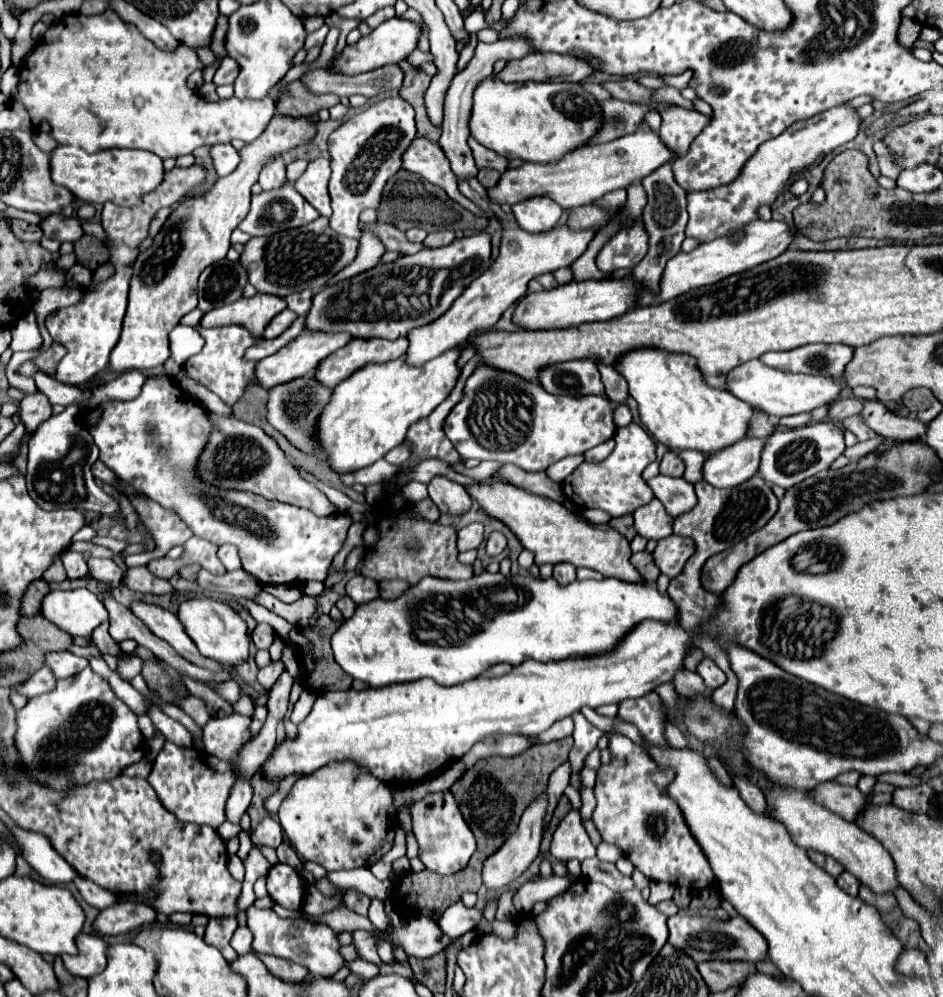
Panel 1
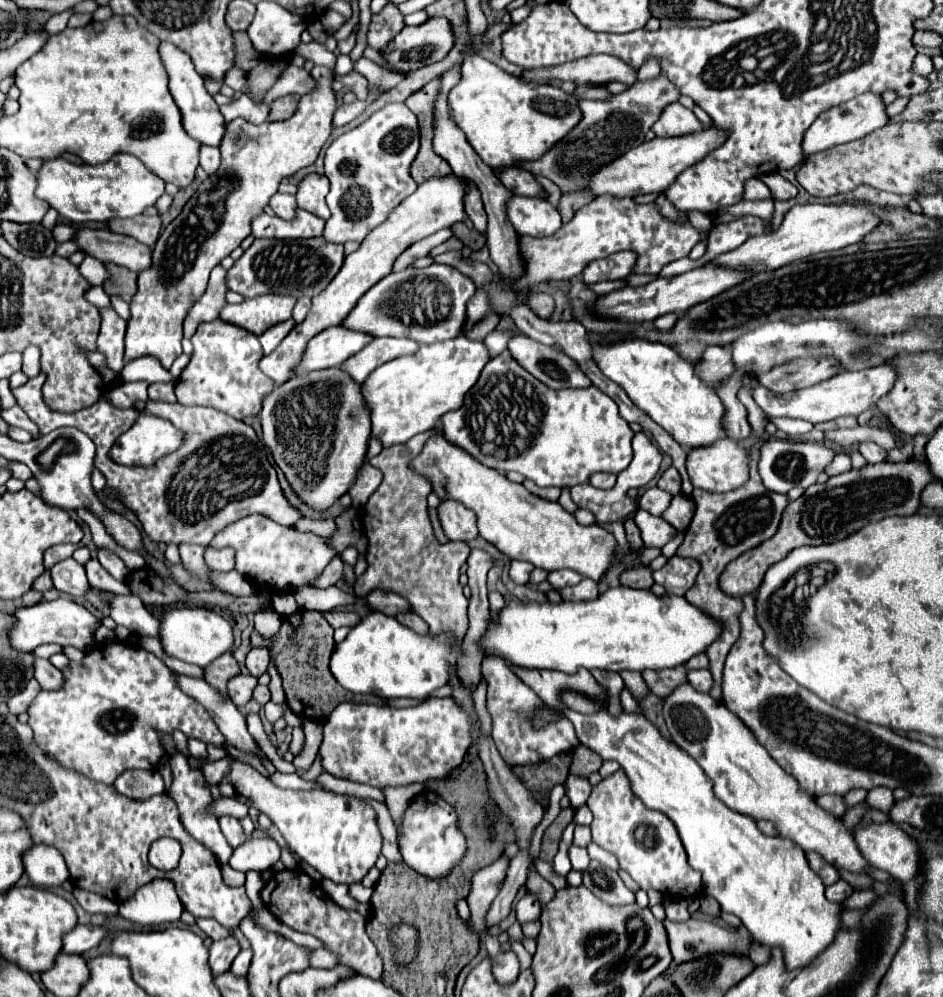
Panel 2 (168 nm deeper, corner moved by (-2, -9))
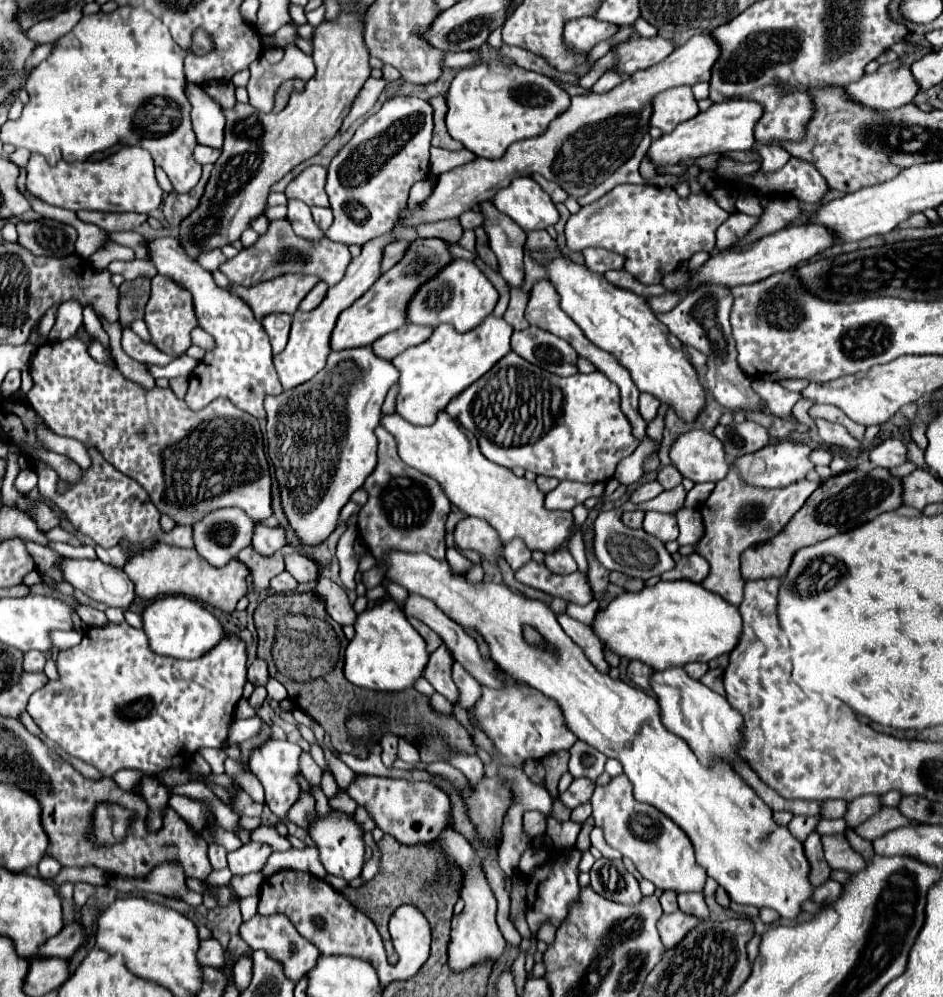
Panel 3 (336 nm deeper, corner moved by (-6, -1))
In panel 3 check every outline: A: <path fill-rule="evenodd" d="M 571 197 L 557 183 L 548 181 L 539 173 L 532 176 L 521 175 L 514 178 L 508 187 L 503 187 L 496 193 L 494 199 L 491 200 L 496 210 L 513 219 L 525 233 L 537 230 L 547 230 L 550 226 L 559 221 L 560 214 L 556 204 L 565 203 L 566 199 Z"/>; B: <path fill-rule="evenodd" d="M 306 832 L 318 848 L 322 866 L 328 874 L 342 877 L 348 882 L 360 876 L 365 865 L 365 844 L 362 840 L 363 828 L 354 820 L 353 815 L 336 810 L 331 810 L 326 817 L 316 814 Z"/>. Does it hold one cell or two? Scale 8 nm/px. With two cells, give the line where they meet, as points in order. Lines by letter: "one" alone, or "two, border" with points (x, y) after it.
A: two, border (530, 176), (543, 190), (555, 204)
B: one

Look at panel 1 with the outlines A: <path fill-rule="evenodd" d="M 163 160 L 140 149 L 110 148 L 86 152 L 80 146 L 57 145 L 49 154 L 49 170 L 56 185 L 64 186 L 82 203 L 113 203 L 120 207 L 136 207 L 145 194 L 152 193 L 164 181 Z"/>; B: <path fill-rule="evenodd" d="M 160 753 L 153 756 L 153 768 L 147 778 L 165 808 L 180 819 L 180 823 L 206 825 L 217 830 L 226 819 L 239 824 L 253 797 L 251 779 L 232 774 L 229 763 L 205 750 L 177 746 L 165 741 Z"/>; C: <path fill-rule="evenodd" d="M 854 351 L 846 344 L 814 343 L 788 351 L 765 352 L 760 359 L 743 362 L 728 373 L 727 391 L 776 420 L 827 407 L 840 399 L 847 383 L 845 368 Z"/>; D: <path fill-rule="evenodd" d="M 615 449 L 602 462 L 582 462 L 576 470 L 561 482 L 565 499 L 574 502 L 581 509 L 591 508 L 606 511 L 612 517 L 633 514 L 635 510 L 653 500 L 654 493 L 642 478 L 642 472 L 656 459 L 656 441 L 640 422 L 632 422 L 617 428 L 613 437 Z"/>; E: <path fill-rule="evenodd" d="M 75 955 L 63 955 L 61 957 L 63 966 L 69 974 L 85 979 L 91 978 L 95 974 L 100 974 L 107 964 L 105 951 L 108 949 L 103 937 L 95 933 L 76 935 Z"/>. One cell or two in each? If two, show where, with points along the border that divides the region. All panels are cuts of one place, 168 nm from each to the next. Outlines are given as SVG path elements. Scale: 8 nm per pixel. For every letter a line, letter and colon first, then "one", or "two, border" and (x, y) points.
A: one
B: two, border (238, 776), (231, 786), (229, 796), (224, 805), (224, 812), (227, 818)
C: two, border (759, 361), (788, 372), (828, 374), (831, 377), (844, 373)
D: one
E: one

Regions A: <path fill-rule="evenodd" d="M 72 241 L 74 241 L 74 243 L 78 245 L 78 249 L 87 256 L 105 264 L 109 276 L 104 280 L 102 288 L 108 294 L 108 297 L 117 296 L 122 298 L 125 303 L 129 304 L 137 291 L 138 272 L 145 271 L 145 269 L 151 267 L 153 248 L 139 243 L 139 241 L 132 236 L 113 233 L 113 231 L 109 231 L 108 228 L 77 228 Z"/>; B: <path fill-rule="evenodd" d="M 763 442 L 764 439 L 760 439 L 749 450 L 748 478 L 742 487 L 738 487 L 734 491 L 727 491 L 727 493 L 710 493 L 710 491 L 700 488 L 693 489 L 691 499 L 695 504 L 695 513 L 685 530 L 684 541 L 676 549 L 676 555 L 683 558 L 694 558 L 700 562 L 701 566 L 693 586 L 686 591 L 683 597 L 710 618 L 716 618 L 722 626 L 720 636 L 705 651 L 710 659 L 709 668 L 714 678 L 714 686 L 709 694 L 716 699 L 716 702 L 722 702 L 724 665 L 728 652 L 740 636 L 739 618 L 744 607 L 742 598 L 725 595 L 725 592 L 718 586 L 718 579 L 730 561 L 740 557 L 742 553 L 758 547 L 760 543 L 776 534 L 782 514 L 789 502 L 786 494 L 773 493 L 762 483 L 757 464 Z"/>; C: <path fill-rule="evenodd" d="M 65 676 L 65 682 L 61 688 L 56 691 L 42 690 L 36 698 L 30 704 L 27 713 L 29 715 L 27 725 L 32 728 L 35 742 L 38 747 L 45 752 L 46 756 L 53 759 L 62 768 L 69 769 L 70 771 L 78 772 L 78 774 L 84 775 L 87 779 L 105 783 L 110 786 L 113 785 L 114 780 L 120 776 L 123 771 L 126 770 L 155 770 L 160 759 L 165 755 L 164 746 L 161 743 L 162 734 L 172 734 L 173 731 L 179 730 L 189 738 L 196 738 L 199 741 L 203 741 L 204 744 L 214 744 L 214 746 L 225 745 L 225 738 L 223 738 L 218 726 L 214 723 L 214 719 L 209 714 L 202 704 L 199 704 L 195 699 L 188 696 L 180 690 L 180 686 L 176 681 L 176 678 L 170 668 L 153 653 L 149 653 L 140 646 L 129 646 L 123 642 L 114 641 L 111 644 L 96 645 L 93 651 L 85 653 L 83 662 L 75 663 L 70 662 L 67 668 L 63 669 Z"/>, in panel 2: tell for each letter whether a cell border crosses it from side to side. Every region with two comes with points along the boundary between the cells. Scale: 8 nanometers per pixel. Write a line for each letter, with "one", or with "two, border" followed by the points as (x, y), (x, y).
A: two, border (105, 264), (111, 262), (126, 266), (137, 273)
B: one
C: one

